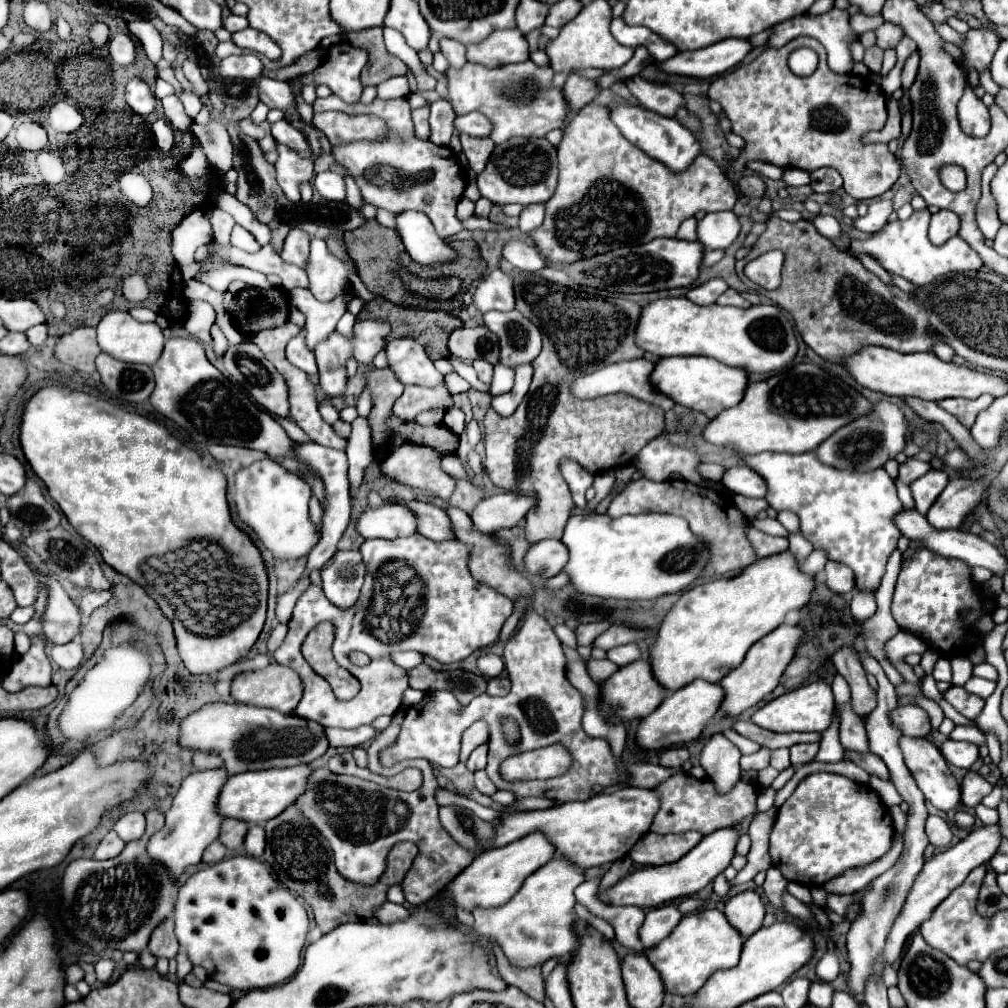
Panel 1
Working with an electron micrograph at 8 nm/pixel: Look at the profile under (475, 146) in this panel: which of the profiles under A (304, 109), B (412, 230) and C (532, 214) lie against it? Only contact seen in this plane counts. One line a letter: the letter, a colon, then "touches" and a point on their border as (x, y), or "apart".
A: apart
B: apart
C: apart

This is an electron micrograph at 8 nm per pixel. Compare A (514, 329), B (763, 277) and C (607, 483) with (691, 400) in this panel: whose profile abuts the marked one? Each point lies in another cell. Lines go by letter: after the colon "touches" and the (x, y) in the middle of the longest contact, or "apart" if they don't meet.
A: apart
B: apart
C: apart

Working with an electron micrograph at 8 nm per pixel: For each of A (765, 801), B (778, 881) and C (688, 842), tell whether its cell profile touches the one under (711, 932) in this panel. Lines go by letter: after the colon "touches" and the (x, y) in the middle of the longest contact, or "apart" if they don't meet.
A: apart
B: apart
C: apart

